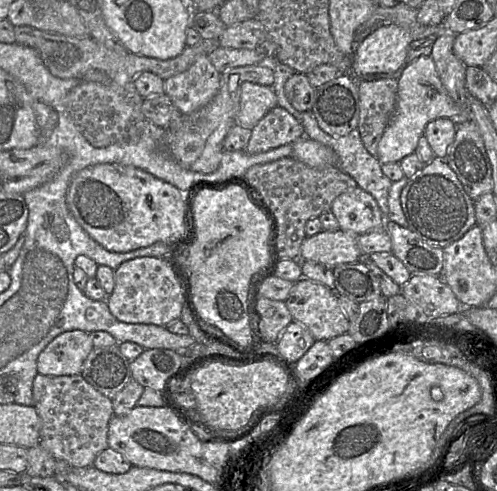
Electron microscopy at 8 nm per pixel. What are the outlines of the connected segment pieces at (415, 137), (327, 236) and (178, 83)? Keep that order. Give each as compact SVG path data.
M422 55L407 64L398 79L395 111L378 144L377 159L381 164L400 163L403 158L416 151L427 124L438 118L450 118L459 122L461 109L448 95L432 57Z
M341 229L305 237L298 261L312 261L333 269L339 264L358 262L361 251L357 244L357 235Z
M208 56L196 60L185 72L164 80L166 94L182 115L207 105L220 89L220 73Z

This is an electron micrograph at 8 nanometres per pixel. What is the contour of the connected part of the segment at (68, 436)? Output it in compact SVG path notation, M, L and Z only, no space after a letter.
M37 374L33 380L33 406L41 420L40 442L57 461L64 461L71 467L91 466L96 456L108 446L108 425L113 417L112 401L80 374L52 376Z

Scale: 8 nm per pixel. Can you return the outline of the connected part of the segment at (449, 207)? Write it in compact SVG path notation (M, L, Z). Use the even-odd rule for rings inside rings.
M435 157L425 164L422 170L408 180L400 200L407 228L434 246L449 246L476 224L473 200L445 159Z

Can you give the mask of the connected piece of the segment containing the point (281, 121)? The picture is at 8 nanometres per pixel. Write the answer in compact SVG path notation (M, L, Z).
M276 106L251 129L244 151L250 155L260 154L292 144L304 136L303 124L286 109Z

